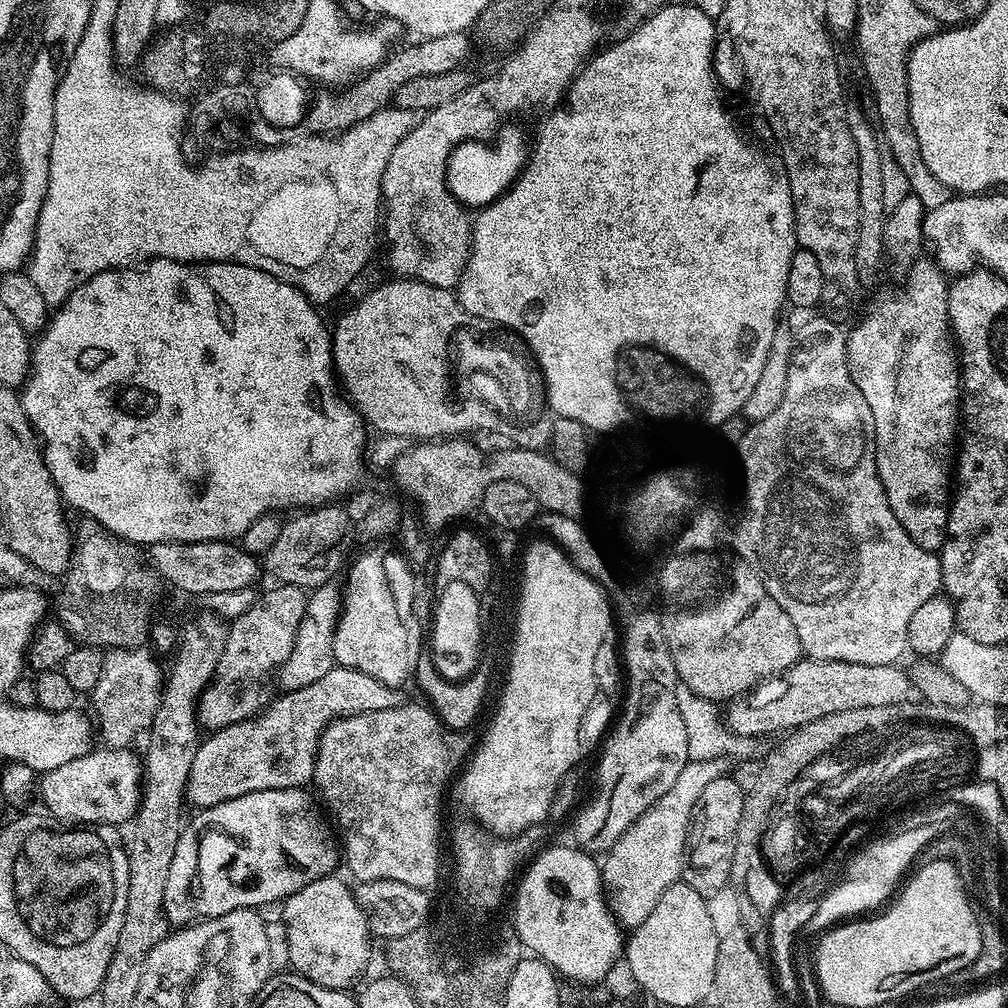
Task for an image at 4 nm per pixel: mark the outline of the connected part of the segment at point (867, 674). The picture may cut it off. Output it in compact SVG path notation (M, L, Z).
M801 658L790 670L773 680L766 680L751 692L739 697L727 705L726 724L737 736L749 738L772 738L779 734L787 734L794 728L801 728L806 722L814 722L814 718L822 718L826 714L838 714L838 710L862 710L862 706L894 706L916 700L918 696L912 677L896 664L886 666L862 666L854 662L830 662L829 660L813 660Z

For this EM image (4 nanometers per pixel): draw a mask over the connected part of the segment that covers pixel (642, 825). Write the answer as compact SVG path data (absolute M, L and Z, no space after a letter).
M689 759L674 786L670 786L670 790L666 790L666 794L662 794L650 810L643 812L626 834L608 849L602 860L602 883L609 911L623 927L631 930L641 925L662 894L681 879L688 843L688 819L692 817L698 798L702 798L702 790L706 790L714 778L725 775L729 771L728 764L727 759Z

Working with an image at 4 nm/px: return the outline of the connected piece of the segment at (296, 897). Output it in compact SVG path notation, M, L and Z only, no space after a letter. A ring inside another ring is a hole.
M333 874L331 876L323 876L318 878L314 882L310 882L306 886L302 886L302 890L298 890L293 896L289 896L288 899L284 900L285 904L285 916L283 920L284 929L288 929L284 932L284 940L288 943L288 960L292 963L291 971L293 973L305 976L310 982L314 982L318 986L323 988L339 988L341 990L351 989L351 984L359 985L361 983L360 975L364 972L364 967L368 964L368 938L370 939L368 915L365 912L364 908L359 905L356 900L355 891L350 887L344 880L339 880L339 875Z

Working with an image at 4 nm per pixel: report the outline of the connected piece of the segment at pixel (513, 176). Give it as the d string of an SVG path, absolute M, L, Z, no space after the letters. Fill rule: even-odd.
M508 122L497 129L493 146L483 141L460 143L451 152L447 160L447 188L464 207L478 210L493 201L515 183L521 174L530 154L530 146L526 144L523 130ZM472 207L472 208L471 208Z

